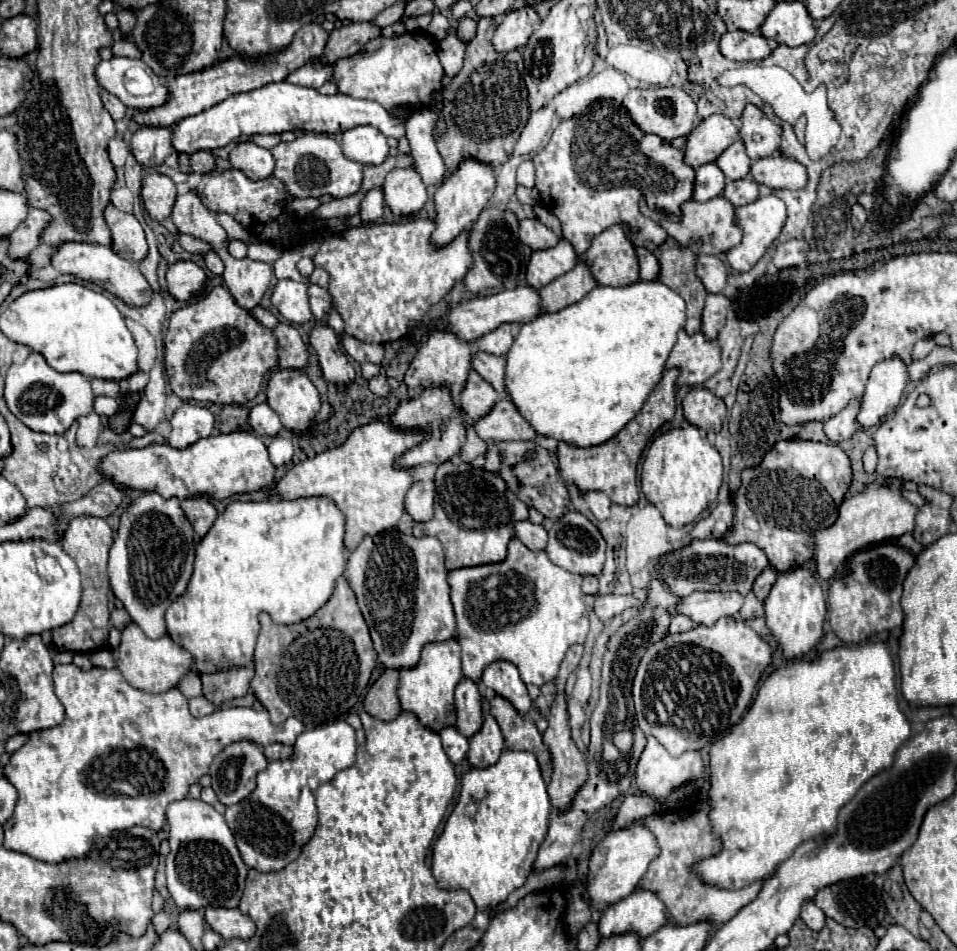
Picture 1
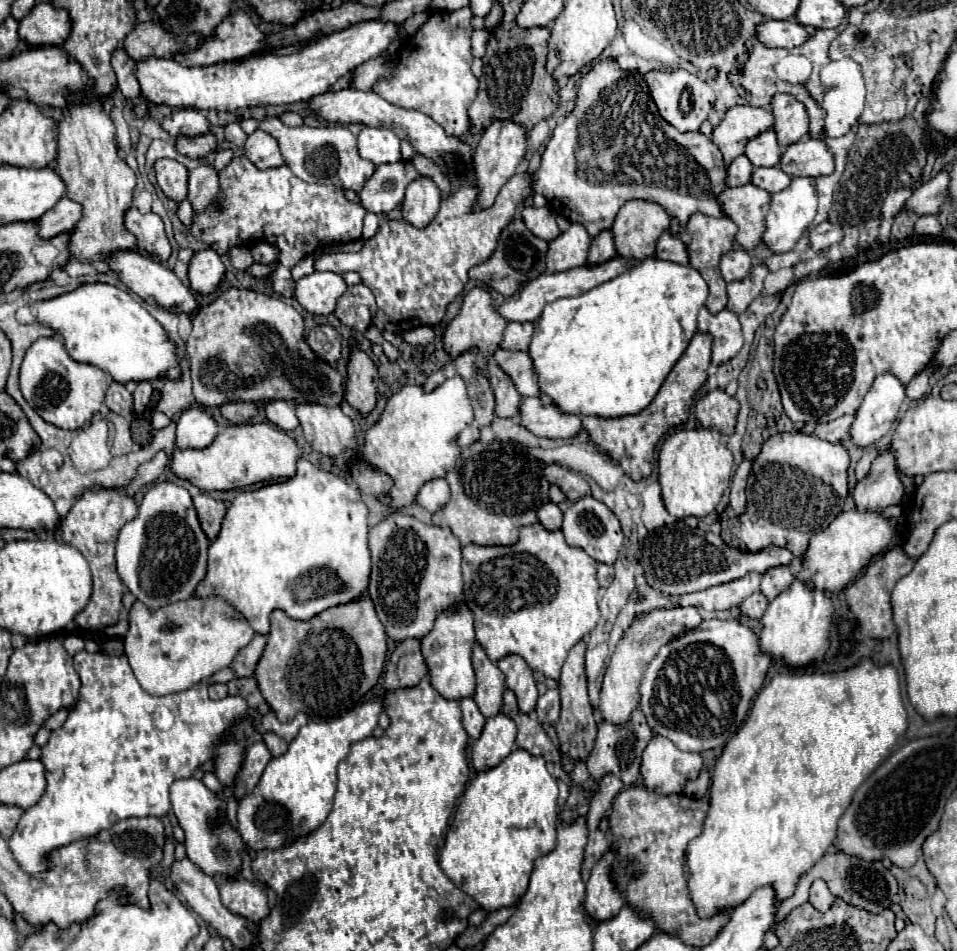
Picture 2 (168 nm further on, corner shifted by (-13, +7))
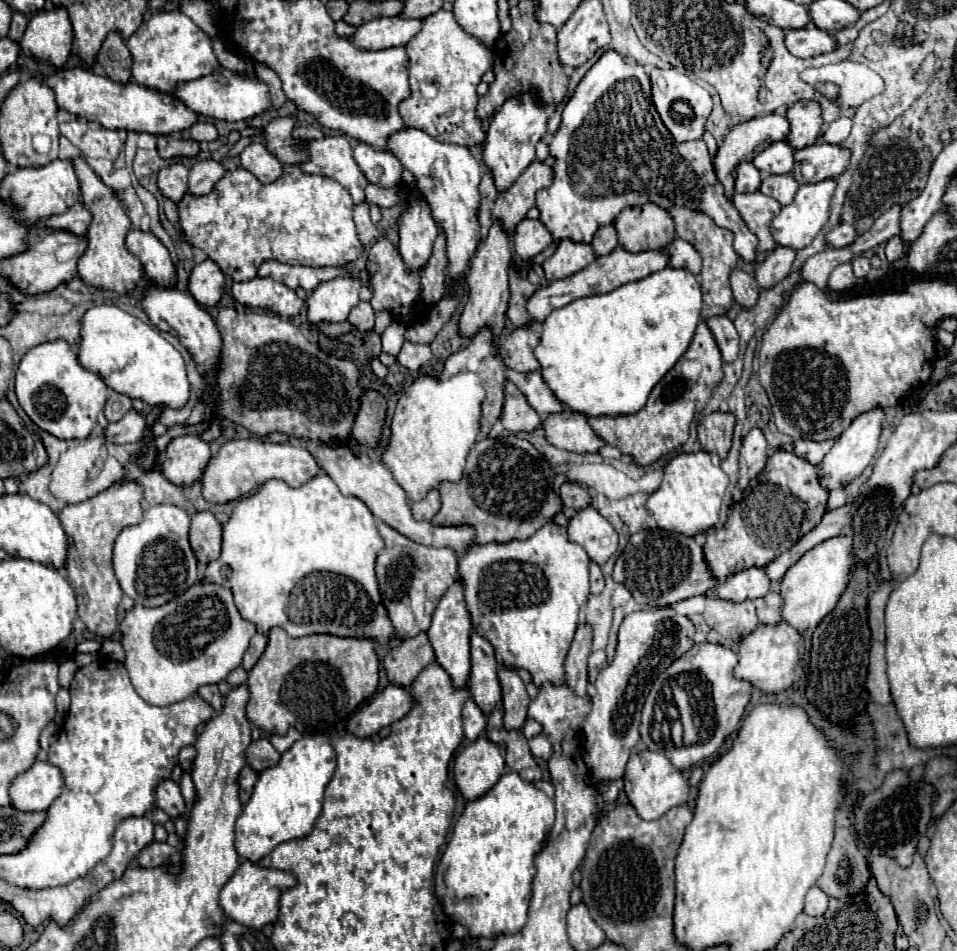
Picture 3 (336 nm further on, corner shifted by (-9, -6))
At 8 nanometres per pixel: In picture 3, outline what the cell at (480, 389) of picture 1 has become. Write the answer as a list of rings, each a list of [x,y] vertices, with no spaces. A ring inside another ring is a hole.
[[[507,381],[507,389],[505,389],[507,397],[505,397],[505,405],[503,405],[503,427],[507,431],[513,433],[521,433],[521,431],[535,431],[541,427],[543,419],[541,415],[527,403],[525,395],[511,383]]]

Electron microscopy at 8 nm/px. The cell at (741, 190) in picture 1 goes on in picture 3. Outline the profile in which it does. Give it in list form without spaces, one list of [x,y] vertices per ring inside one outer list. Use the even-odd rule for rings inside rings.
[[[765,175],[761,191],[769,197],[775,197],[781,205],[789,205],[799,189],[799,183],[793,175]]]

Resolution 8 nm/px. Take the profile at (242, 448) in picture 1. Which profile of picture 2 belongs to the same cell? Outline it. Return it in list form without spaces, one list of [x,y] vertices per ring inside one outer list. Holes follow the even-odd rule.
[[[271,422],[227,426],[217,438],[201,450],[179,450],[173,448],[169,468],[181,480],[193,486],[213,492],[213,490],[233,490],[251,486],[265,480],[287,480],[295,476],[295,464],[301,452],[293,438],[289,438],[281,428]]]

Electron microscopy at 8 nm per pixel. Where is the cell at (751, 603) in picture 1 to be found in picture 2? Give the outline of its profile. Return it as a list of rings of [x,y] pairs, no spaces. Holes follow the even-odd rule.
[[[755,592],[755,594],[751,594],[747,600],[743,600],[743,604],[739,606],[739,612],[741,614],[745,614],[745,616],[749,616],[749,618],[761,618],[763,614],[765,614],[765,610],[767,610],[767,598],[763,596],[763,592]]]

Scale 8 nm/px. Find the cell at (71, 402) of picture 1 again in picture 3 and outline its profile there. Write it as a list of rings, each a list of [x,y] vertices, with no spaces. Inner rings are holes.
[[[55,339],[43,345],[37,345],[25,353],[17,367],[15,375],[15,393],[19,399],[19,405],[29,415],[29,419],[43,431],[59,437],[59,439],[87,439],[91,429],[97,423],[97,415],[103,411],[105,401],[111,393],[111,389],[103,383],[103,379],[89,369],[85,369],[79,363],[77,353],[71,349],[71,345],[65,339]]]

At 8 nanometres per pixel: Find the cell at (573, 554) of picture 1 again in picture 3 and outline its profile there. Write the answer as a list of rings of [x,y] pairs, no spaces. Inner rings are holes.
[[[593,507],[577,511],[577,515],[569,521],[567,531],[571,541],[579,543],[597,565],[603,565],[617,551],[617,531]]]

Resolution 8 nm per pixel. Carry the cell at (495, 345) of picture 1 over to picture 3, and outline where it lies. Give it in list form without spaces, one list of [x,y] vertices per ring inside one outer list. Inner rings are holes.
[[[531,327],[515,329],[501,343],[501,353],[507,357],[507,367],[519,373],[533,373],[539,369],[539,361],[533,351],[539,345],[539,335]]]

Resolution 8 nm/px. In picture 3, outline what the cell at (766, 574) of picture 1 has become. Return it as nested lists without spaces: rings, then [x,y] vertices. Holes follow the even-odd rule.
[[[771,591],[765,597],[755,599],[759,623],[763,623],[763,625],[777,625],[781,621],[781,617],[779,617],[781,605],[783,605],[783,601],[781,601],[777,591]]]

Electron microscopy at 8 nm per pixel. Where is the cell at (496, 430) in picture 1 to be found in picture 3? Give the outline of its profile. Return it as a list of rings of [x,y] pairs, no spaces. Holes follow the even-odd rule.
[[[567,411],[545,417],[543,431],[551,445],[575,453],[597,453],[605,441],[591,429],[585,413]]]

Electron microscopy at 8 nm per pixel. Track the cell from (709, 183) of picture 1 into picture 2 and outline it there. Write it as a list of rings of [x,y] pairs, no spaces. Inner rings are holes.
[[[737,156],[729,166],[727,166],[727,178],[725,178],[725,186],[727,188],[735,188],[735,186],[743,186],[751,180],[751,172],[753,172],[753,164],[747,160],[747,156]]]

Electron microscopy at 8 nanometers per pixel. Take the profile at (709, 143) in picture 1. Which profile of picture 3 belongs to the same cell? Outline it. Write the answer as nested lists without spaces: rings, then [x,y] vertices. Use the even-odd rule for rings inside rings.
[[[775,113],[755,117],[755,119],[747,121],[745,125],[733,127],[733,129],[729,131],[729,135],[727,135],[725,141],[721,143],[719,153],[717,153],[717,157],[715,157],[715,173],[717,173],[719,183],[721,183],[723,189],[725,189],[725,197],[727,197],[727,199],[733,199],[735,177],[737,177],[737,165],[743,163],[745,159],[747,159],[747,161],[753,161],[757,153],[761,153],[763,149],[767,149],[771,143],[785,139],[787,135],[789,135],[789,121],[787,121],[783,115],[775,115]]]

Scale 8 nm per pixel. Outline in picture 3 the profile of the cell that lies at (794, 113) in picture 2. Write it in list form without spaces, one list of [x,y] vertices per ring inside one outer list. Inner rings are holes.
[[[797,101],[789,107],[787,119],[791,123],[791,133],[787,141],[795,145],[795,149],[803,149],[807,145],[815,145],[821,137],[821,105],[817,101]]]

